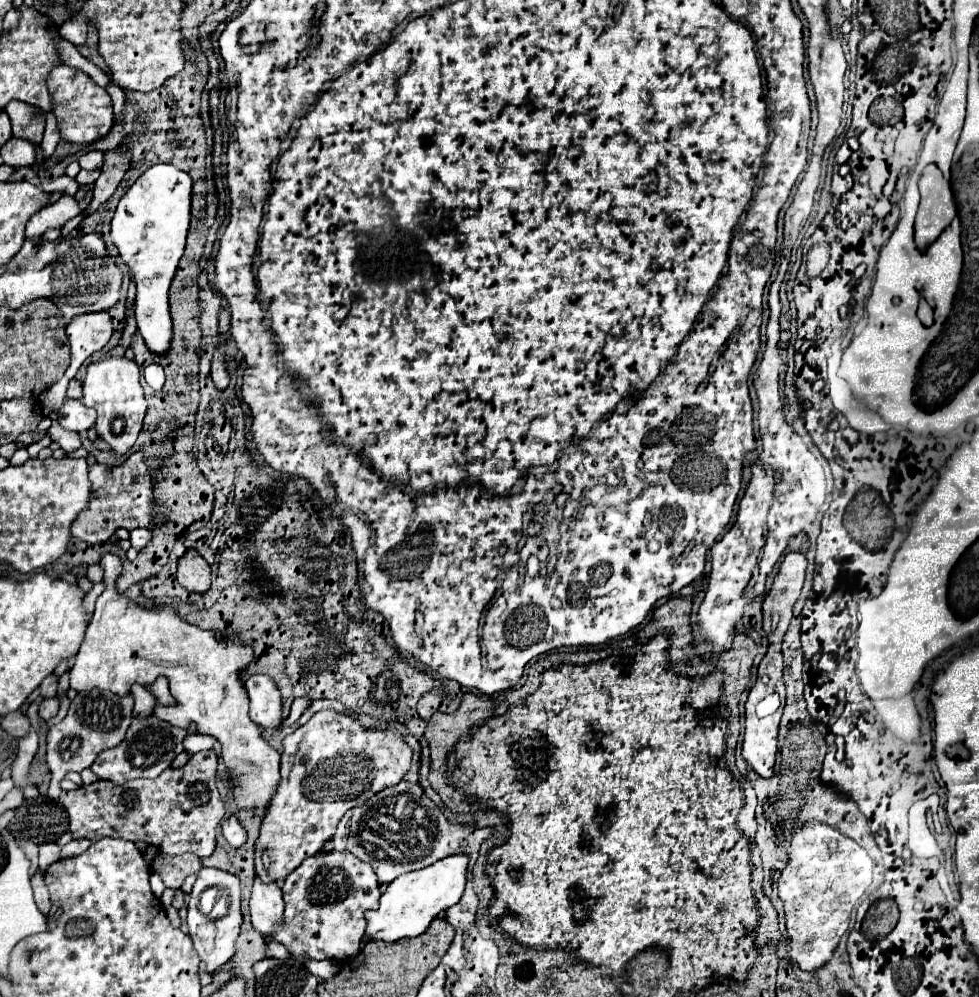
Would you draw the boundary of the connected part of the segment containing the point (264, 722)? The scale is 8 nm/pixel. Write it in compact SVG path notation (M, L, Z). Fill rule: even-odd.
M251 675L245 683L251 707L249 717L263 729L281 725L281 693L269 675Z

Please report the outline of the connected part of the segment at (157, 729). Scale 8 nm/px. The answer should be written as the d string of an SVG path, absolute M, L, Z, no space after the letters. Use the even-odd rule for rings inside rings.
M149 715L145 719L133 717L125 739L111 749L101 751L101 755L97 755L95 763L91 765L91 771L99 777L99 779L109 779L117 785L129 781L129 779L137 779L137 777L149 777L155 779L161 771L165 771L167 767L171 767L173 759L183 751L183 739L185 735L195 735L197 727L193 727L193 723L189 725L189 729L181 729L175 727L167 721L157 719L155 715Z

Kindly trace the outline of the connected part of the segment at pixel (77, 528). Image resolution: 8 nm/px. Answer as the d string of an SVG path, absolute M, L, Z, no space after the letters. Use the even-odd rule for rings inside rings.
M143 453L131 455L119 467L105 467L105 465L91 465L89 467L89 481L91 481L91 505L79 513L79 517L71 525L71 535L85 541L85 543L105 543L115 529L137 529L137 527L151 527L151 477L143 463Z

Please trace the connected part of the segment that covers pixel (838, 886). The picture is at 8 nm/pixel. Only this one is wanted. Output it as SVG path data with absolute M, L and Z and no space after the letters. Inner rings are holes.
M805 823L801 829L795 831L789 847L789 861L779 877L779 897L785 903L785 917L787 917L787 937L791 939L789 957L805 971L813 971L831 959L833 949L837 947L841 935L849 927L849 917L855 903L865 895L867 887L871 885L871 859L867 851L857 845L853 839L841 835L837 829L823 825L823 823Z

